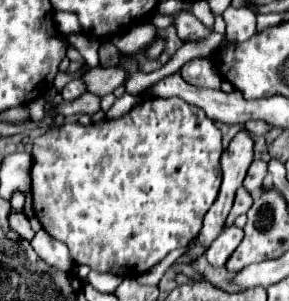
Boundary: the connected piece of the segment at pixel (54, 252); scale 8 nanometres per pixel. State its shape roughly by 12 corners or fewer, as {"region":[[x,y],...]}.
{"region":[[44,230],[36,232],[32,248],[58,270],[74,266],[66,244]]}

